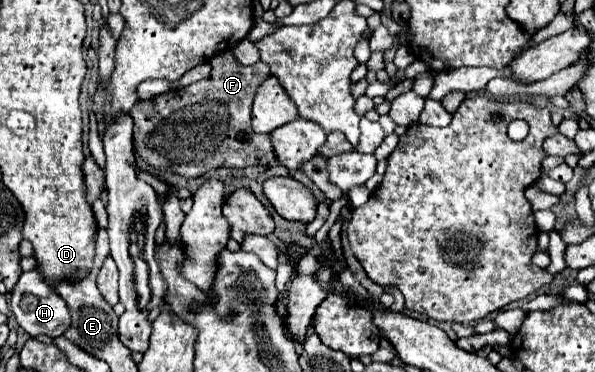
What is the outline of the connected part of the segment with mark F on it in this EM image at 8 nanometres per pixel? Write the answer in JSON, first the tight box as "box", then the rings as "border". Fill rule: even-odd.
{"box":[131,50,275,178],"border":[[[231,50],[215,54],[209,64],[209,78],[151,100],[141,100],[131,108],[131,118],[135,122],[133,150],[147,168],[199,178],[221,166],[271,166],[275,162],[269,134],[255,134],[251,130],[253,96],[259,82],[271,74],[269,66],[263,62],[243,66]]]}

